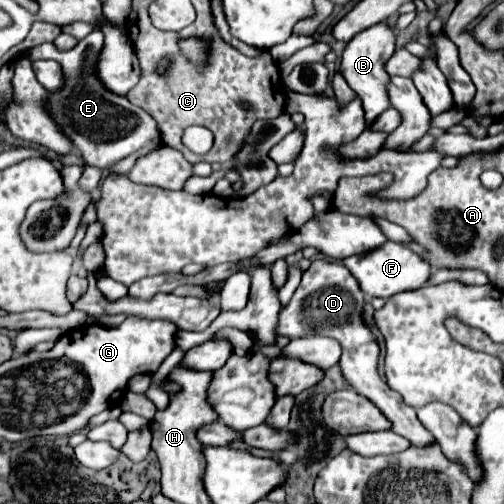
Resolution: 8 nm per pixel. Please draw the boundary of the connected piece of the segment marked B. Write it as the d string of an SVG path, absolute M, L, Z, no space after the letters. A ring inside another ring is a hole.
M382 20L382 22L374 24L372 28L356 34L344 48L342 62L340 62L340 74L348 80L350 88L362 100L362 106L364 106L364 112L366 112L366 124L372 122L372 118L382 114L386 108L390 108L388 94L386 94L388 74L384 72L384 62L394 54L394 50L396 50L394 42L396 42L396 36L394 36L392 28L388 26L386 20Z

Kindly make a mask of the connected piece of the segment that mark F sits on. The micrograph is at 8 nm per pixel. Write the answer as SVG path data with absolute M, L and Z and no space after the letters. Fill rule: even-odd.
M390 240L384 242L382 246L378 246L376 250L348 256L342 260L342 264L352 272L352 276L358 280L358 284L366 296L372 296L372 298L378 296L384 300L390 298L392 294L398 294L404 290L416 290L416 288L424 286L428 280L428 274L430 274L430 266L422 256L418 256L404 244L390 242Z

